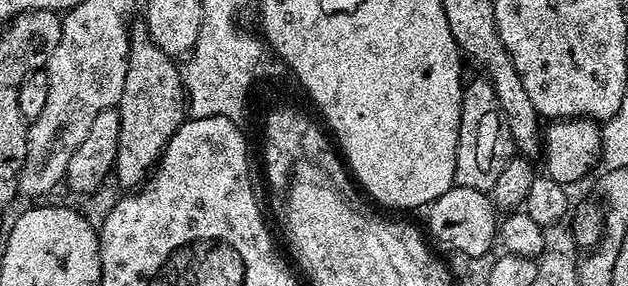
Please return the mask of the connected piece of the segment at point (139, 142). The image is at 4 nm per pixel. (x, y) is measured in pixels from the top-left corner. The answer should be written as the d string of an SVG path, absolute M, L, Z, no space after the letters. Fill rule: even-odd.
M145 28L134 29L129 39L129 63L127 64L127 80L123 84L123 96L116 107L119 116L119 148L117 149L117 165L115 182L125 188L137 188L150 177L151 171L161 160L161 153L169 138L181 127L187 118L187 95L182 71L172 57L165 54L152 41Z

